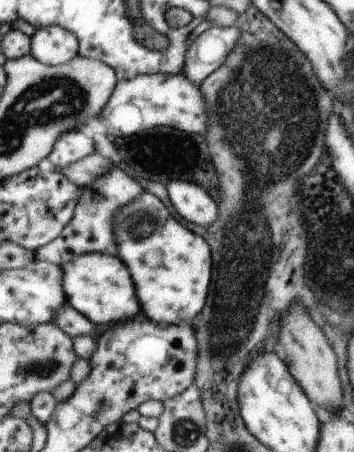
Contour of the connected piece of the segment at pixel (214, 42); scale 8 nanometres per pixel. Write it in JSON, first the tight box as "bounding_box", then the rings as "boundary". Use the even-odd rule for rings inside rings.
{"bounding_box":[184,25,239,84],"boundary":[[[234,25],[206,29],[187,50],[188,70],[184,70],[186,76],[192,78],[192,82],[196,84],[206,80],[224,62],[238,35],[239,31]]]}

